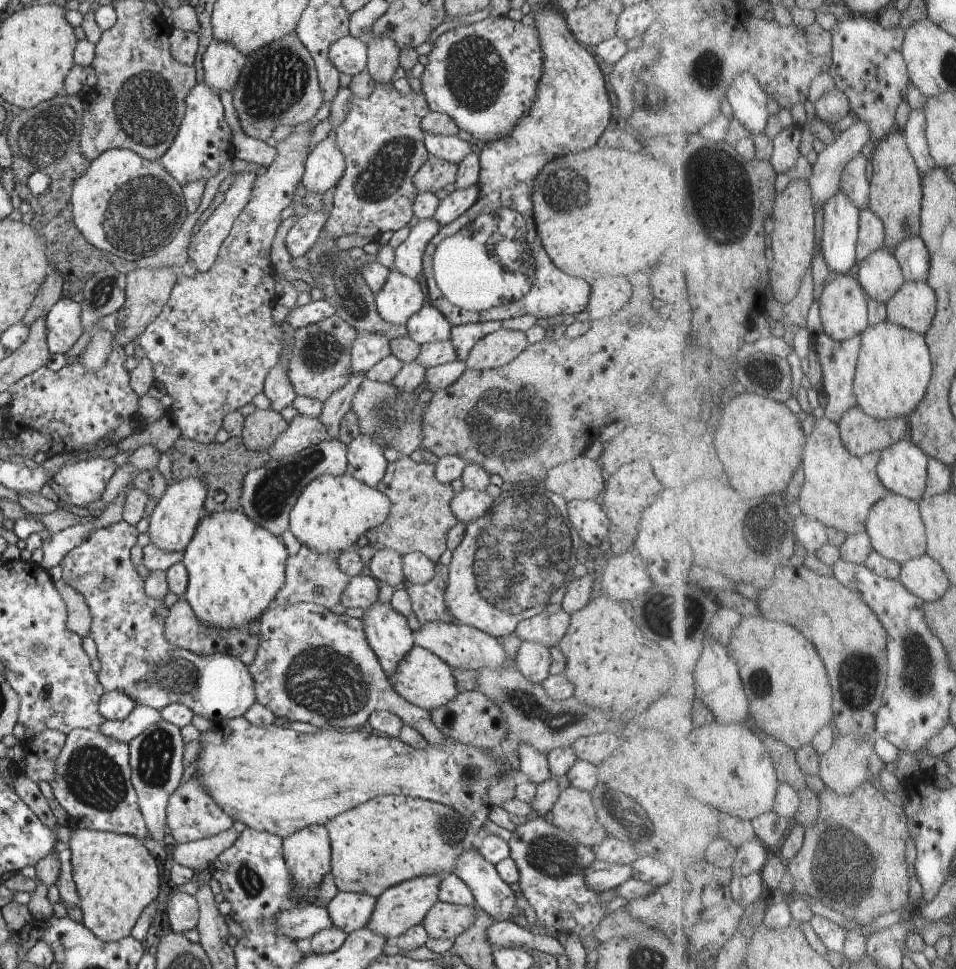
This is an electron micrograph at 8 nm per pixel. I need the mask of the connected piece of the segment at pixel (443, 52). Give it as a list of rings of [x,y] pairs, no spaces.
[[[489,16],[468,26],[446,31],[438,37],[421,76],[423,95],[431,111],[446,113],[454,119],[459,130],[469,132],[476,140],[486,144],[513,134],[519,120],[530,110],[536,100],[544,59],[534,25],[525,26],[508,16]]]

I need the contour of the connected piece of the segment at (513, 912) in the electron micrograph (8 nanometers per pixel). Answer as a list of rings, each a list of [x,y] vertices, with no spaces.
[[[476,846],[465,851],[459,856],[457,867],[454,870],[472,891],[475,898],[475,906],[482,909],[488,916],[496,921],[510,921],[518,914],[524,914],[523,910],[516,907],[516,900],[519,894],[510,889],[502,877],[498,874],[495,865],[489,863],[477,850]]]

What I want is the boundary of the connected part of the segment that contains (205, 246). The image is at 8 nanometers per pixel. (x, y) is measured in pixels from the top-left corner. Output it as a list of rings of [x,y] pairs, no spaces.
[[[239,166],[240,174],[237,175],[236,180],[225,192],[225,201],[216,208],[212,215],[204,222],[200,230],[191,237],[191,241],[187,250],[189,260],[194,263],[198,273],[205,273],[212,268],[216,257],[219,255],[220,247],[224,239],[230,234],[230,230],[234,226],[236,218],[242,212],[242,209],[248,204],[251,199],[251,190],[254,179],[257,177],[257,172],[244,172],[243,168]]]

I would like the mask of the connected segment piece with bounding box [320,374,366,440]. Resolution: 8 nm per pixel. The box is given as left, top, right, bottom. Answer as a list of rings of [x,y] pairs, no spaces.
[[[352,374],[350,380],[341,389],[335,390],[330,398],[323,402],[320,420],[325,426],[327,440],[339,438],[340,422],[353,408],[354,395],[365,378],[363,374]]]

